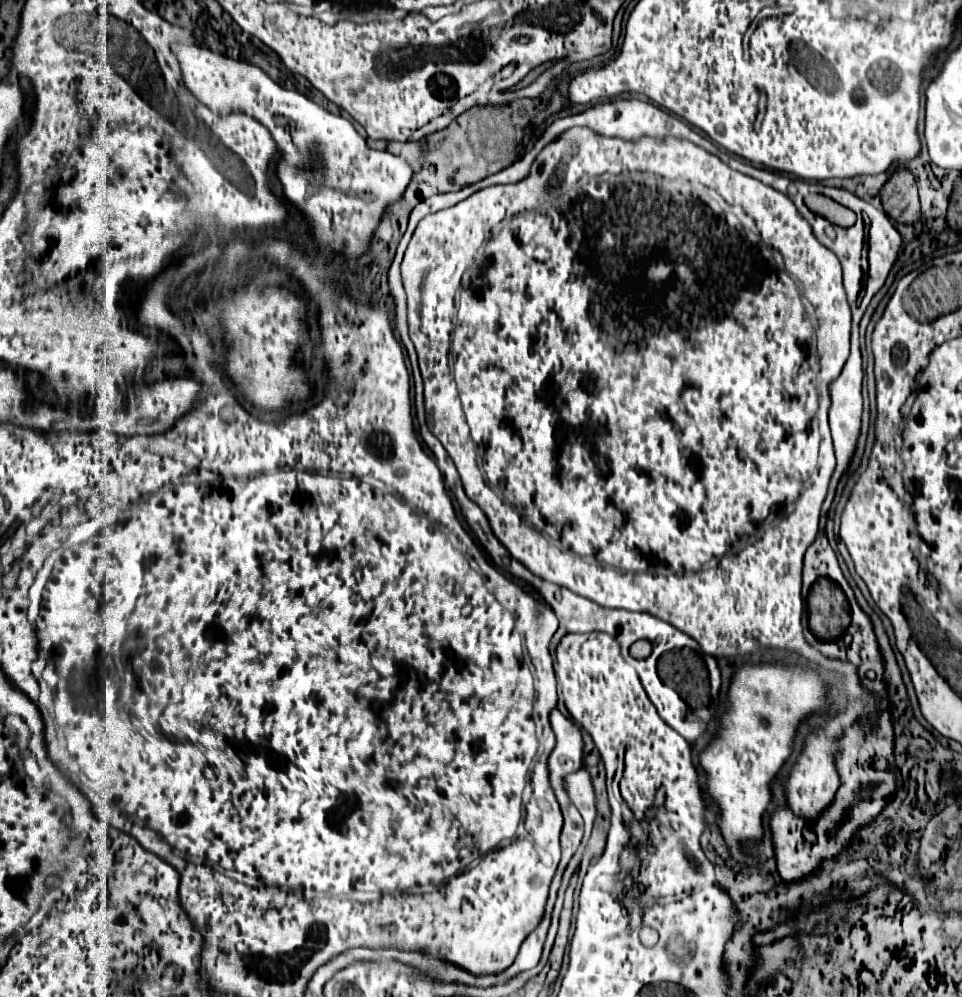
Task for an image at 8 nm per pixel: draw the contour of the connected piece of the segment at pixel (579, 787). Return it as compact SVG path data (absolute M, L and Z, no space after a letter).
M578 769L578 773L570 773L570 777L566 777L566 793L568 793L570 801L574 801L576 809L582 813L582 819L584 819L582 847L584 847L584 843L590 837L592 823L596 817L594 787L592 787L592 781L590 781L590 775L586 773L586 769Z

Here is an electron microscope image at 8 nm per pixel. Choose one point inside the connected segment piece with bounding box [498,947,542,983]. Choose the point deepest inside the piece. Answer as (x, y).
(527, 958)

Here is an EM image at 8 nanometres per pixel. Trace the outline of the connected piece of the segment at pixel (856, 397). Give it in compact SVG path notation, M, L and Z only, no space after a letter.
M852 321L852 330L850 336L850 355L844 365L844 369L842 369L842 373L840 373L840 375L838 375L838 377L836 377L836 379L834 379L834 381L830 383L830 413L828 413L828 415L830 415L830 430L834 451L836 451L836 469L834 469L834 472L831 476L828 486L828 492L821 507L819 531L816 537L818 537L820 533L824 533L825 535L824 530L828 511L835 496L836 488L840 478L842 477L842 473L844 473L844 469L848 467L848 463L850 463L850 457L852 457L852 453L854 453L854 449L856 449L856 439L858 439L858 433L860 433L860 415L862 415L862 393L860 393L860 389L862 389L862 377L864 377L864 369L862 369L860 341L858 341L858 323L860 323L860 321Z

